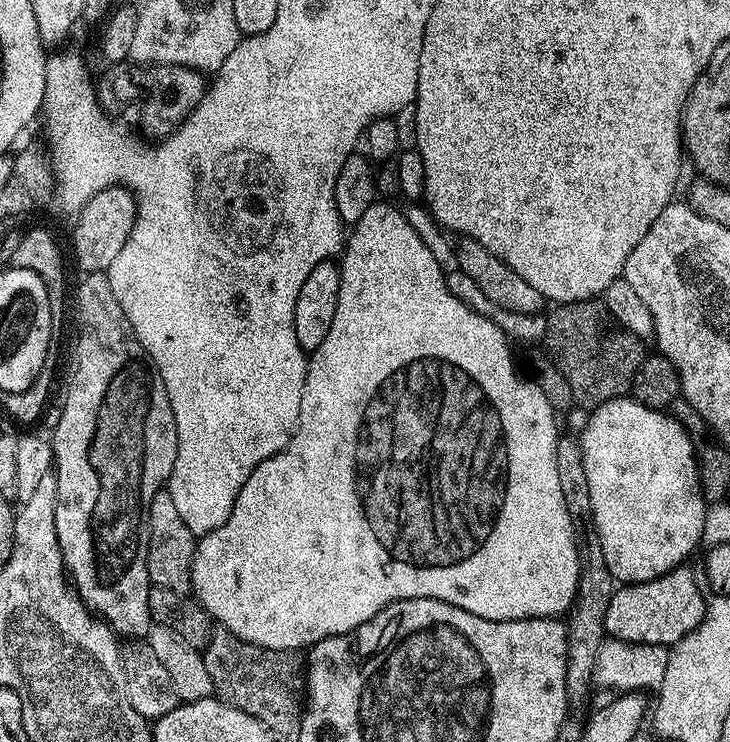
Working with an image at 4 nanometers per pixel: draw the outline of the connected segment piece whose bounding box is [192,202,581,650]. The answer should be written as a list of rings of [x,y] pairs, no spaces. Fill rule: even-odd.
[[[381,202],[370,205],[362,218],[358,218],[356,223],[351,225],[338,263],[340,266],[338,310],[334,310],[334,322],[330,325],[330,331],[326,333],[322,346],[318,346],[318,350],[314,350],[308,356],[308,376],[304,380],[300,423],[296,425],[296,432],[290,438],[288,445],[278,454],[266,458],[266,462],[262,462],[256,467],[254,474],[250,474],[250,478],[242,486],[240,497],[234,502],[234,510],[230,514],[230,518],[226,518],[226,522],[222,522],[222,526],[218,526],[218,530],[203,533],[199,537],[196,553],[192,559],[192,592],[195,599],[208,611],[209,616],[223,631],[232,632],[238,638],[242,638],[246,642],[254,642],[258,646],[293,650],[308,650],[312,645],[322,642],[326,638],[346,634],[350,630],[362,626],[362,622],[370,622],[370,618],[374,618],[374,614],[378,614],[386,606],[410,598],[434,598],[458,606],[462,610],[470,610],[470,614],[478,614],[478,618],[487,620],[529,620],[543,616],[556,618],[567,613],[579,584],[580,551],[577,548],[578,535],[572,527],[571,516],[567,513],[565,499],[562,498],[561,483],[558,482],[556,461],[558,416],[552,411],[550,402],[546,402],[546,394],[542,394],[542,390],[538,390],[536,384],[521,375],[517,365],[516,368],[512,365],[512,352],[508,349],[510,341],[502,334],[502,330],[498,330],[498,326],[494,326],[494,322],[482,318],[482,314],[470,310],[470,306],[458,302],[458,298],[454,298],[454,294],[450,294],[444,281],[445,269],[440,269],[440,264],[436,261],[435,254],[428,249],[427,242],[416,233],[415,226],[394,205],[381,204]]]

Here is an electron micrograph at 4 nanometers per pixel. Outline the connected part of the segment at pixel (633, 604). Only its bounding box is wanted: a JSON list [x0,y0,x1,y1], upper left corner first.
[606,566,706,646]

